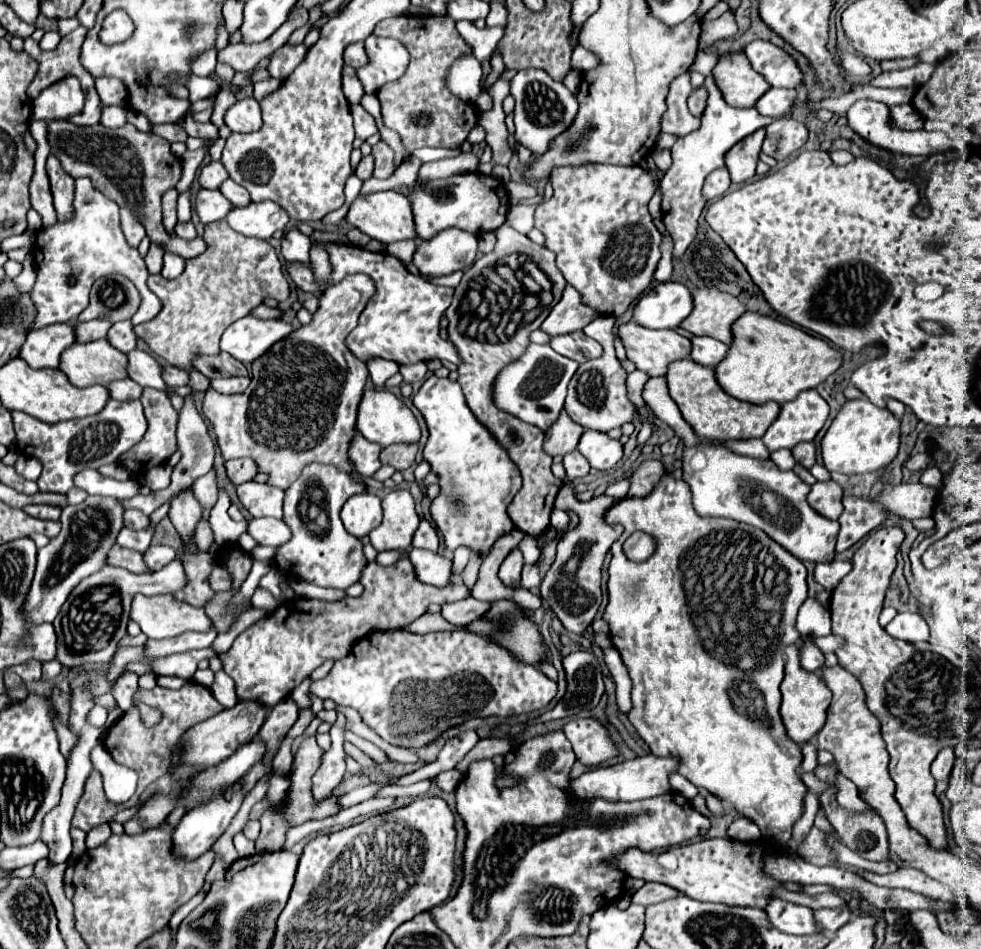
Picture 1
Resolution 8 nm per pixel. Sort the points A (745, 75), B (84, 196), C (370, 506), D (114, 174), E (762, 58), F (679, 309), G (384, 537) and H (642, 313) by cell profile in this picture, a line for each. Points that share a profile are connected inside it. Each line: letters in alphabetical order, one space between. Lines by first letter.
A
B
C
D
E
F H
G

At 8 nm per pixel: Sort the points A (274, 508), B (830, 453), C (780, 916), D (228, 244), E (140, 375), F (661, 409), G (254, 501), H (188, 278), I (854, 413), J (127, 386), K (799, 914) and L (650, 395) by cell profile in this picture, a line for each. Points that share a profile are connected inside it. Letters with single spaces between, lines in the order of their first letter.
A G
B I
C K
D H
E
F L
J

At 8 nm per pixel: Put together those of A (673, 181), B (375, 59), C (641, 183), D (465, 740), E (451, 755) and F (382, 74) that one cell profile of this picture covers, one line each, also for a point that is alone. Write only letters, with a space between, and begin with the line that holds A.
A
B F
C
D E

